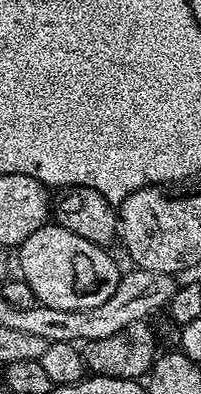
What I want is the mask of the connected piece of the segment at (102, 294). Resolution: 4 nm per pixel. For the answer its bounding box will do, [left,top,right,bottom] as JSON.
[16,223,120,311]

